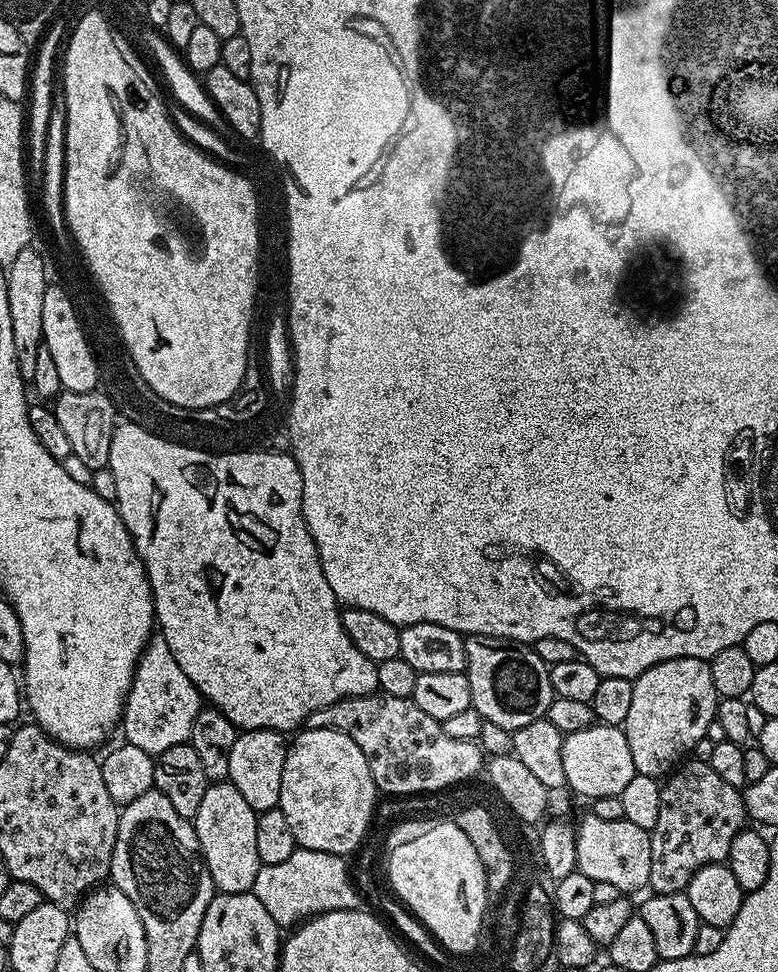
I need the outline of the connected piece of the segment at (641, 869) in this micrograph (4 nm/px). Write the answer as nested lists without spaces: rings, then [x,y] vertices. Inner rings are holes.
[[[585,814],[576,830],[576,867],[586,878],[598,882],[610,882],[618,886],[622,894],[633,894],[639,888],[648,888],[650,878],[649,829],[634,826],[634,822],[622,819],[618,822],[602,822],[602,818]]]

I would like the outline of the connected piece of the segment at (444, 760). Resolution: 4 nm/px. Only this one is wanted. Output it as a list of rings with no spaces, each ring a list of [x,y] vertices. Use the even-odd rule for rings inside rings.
[[[379,691],[368,696],[351,696],[345,700],[334,702],[325,708],[308,713],[307,727],[338,730],[338,734],[346,734],[346,738],[354,738],[358,750],[366,754],[366,766],[370,766],[370,774],[374,778],[377,789],[381,793],[389,792],[392,798],[423,797],[428,792],[440,792],[443,788],[452,788],[471,776],[481,775],[486,764],[486,756],[475,740],[450,738],[443,730],[441,721],[430,718],[410,698],[394,698],[385,696]]]

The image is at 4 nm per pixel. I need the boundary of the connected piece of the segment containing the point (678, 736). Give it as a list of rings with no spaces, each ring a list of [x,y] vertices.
[[[674,658],[650,666],[632,681],[632,685],[634,699],[630,705],[630,714],[626,714],[626,722],[622,725],[626,742],[630,742],[630,754],[634,757],[637,773],[660,778],[671,773],[691,753],[694,744],[706,736],[710,722],[716,719],[718,697],[711,678],[711,666],[709,661],[698,658]]]

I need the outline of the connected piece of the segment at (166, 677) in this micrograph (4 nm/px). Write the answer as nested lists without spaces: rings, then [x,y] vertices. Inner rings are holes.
[[[159,634],[153,635],[136,664],[132,685],[124,703],[123,739],[138,746],[138,750],[146,750],[154,758],[161,756],[163,752],[170,750],[170,746],[191,741],[194,718],[198,718],[201,707],[200,691],[194,686],[194,682],[190,682],[190,678],[186,678],[174,654],[170,654],[166,638]]]

